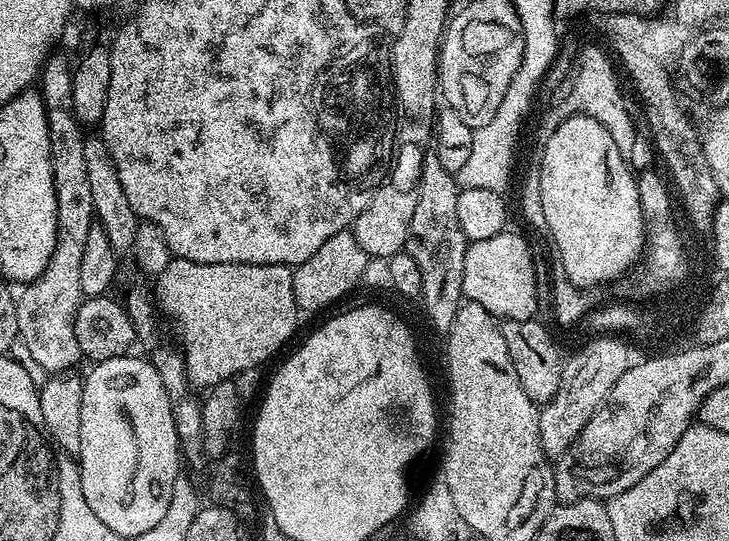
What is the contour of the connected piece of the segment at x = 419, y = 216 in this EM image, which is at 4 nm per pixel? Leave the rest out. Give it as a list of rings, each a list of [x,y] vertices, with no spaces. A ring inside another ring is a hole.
[[[434,150],[425,151],[406,251],[418,262],[418,270],[422,273],[419,303],[424,303],[429,322],[440,334],[447,333],[462,303],[462,262],[470,242],[466,234],[462,234],[462,226],[458,226],[459,193],[454,173],[442,167]]]

